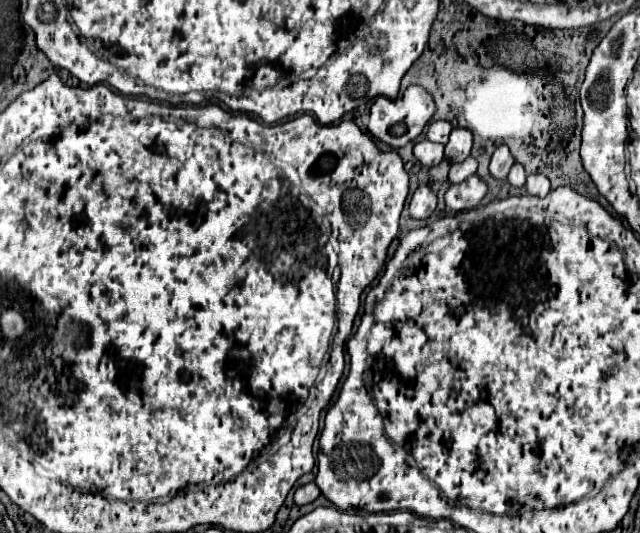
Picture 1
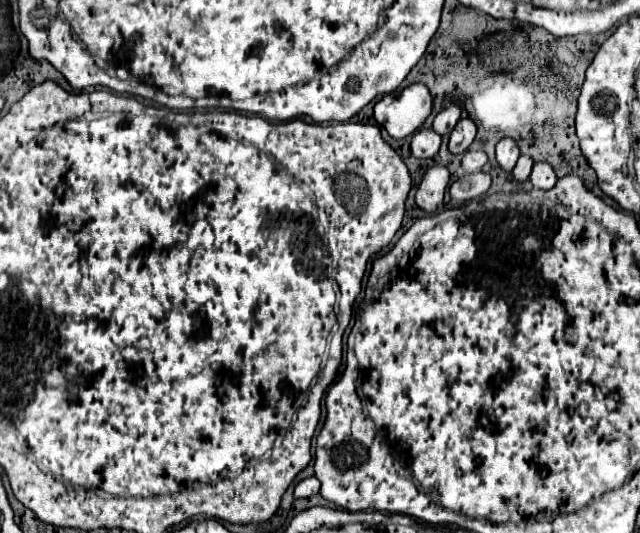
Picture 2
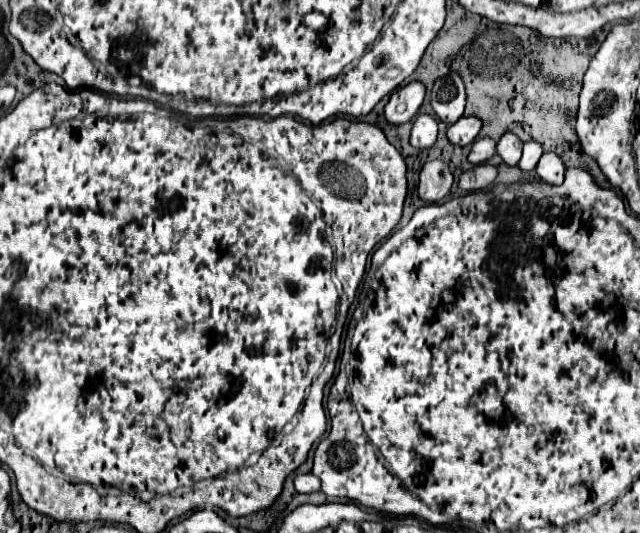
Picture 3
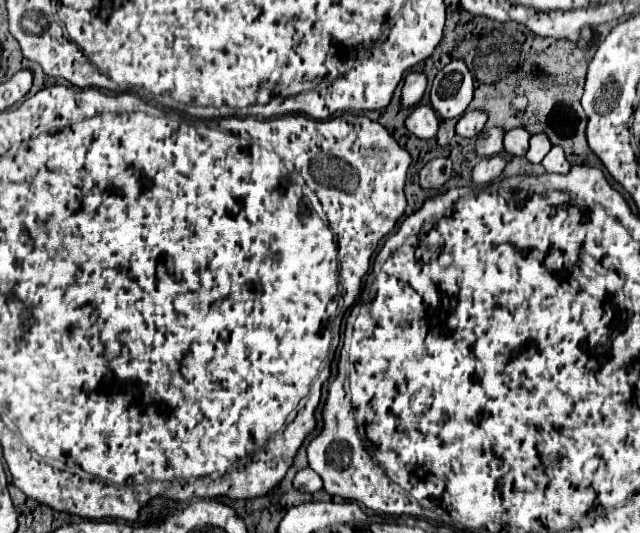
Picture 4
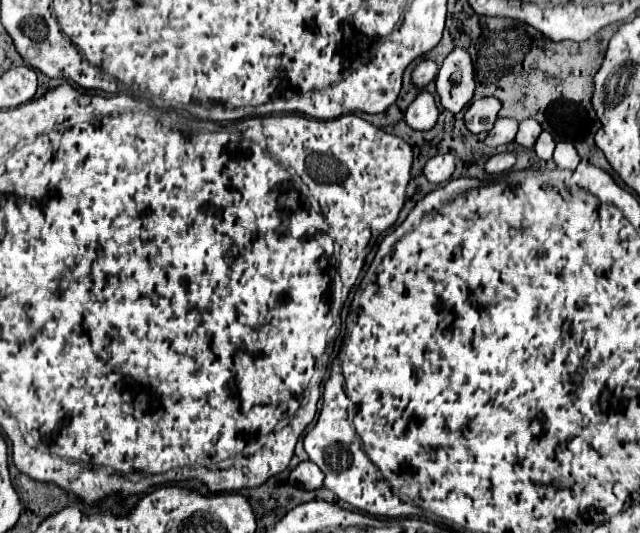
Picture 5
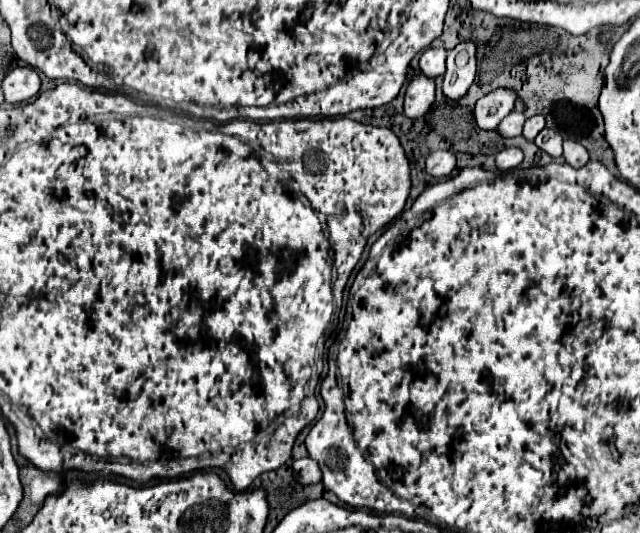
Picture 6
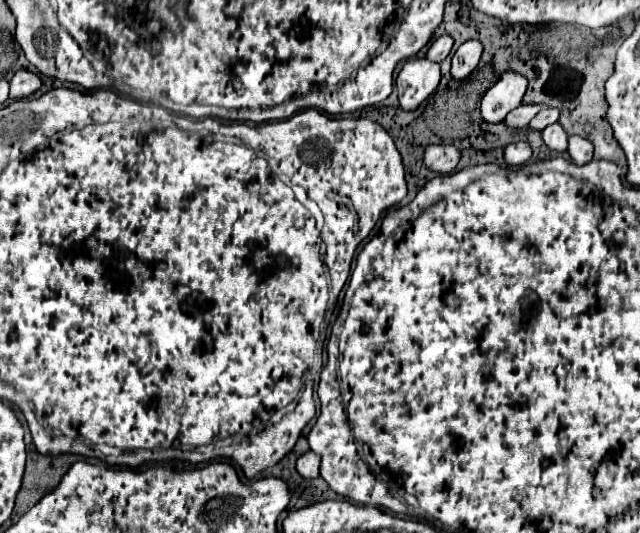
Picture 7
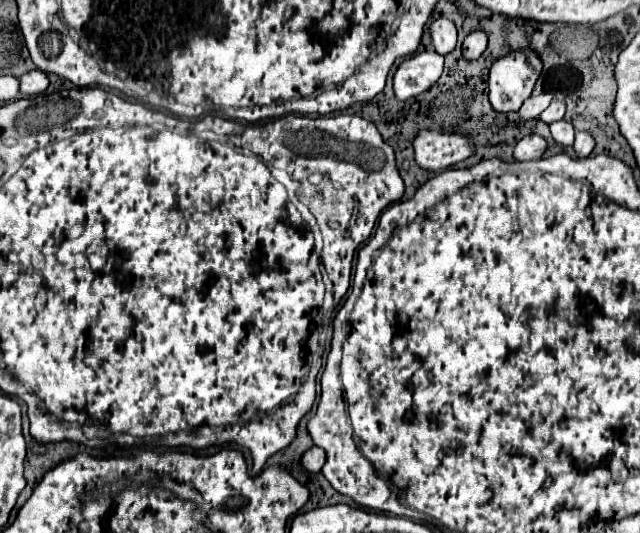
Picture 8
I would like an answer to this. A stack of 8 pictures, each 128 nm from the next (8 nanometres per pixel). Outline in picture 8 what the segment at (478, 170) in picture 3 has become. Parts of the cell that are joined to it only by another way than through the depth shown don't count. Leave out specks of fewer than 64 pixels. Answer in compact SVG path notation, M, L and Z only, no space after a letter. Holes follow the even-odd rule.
M530 134L530 136L524 136L518 144L516 144L516 150L514 150L514 158L518 162L528 162L528 160L538 160L542 158L544 150L546 150L546 140L538 134Z

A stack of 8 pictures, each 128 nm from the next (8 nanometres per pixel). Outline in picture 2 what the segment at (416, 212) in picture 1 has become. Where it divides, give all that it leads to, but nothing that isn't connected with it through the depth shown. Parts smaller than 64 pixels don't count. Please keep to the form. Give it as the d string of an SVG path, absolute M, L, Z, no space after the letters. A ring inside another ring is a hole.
M436 164L436 166L428 168L416 190L418 208L422 208L424 212L434 212L444 200L448 182L450 182L450 172L446 166Z

